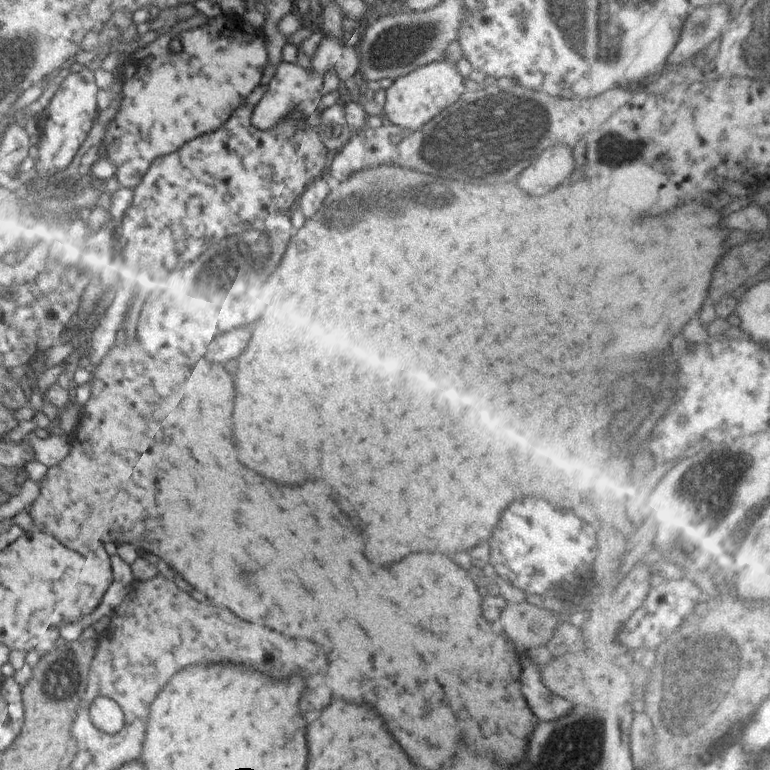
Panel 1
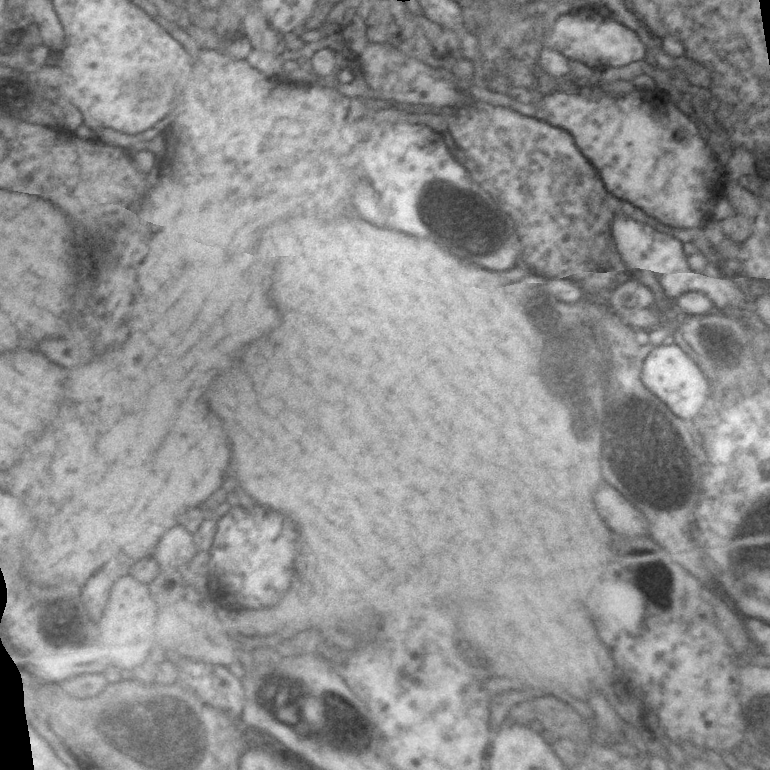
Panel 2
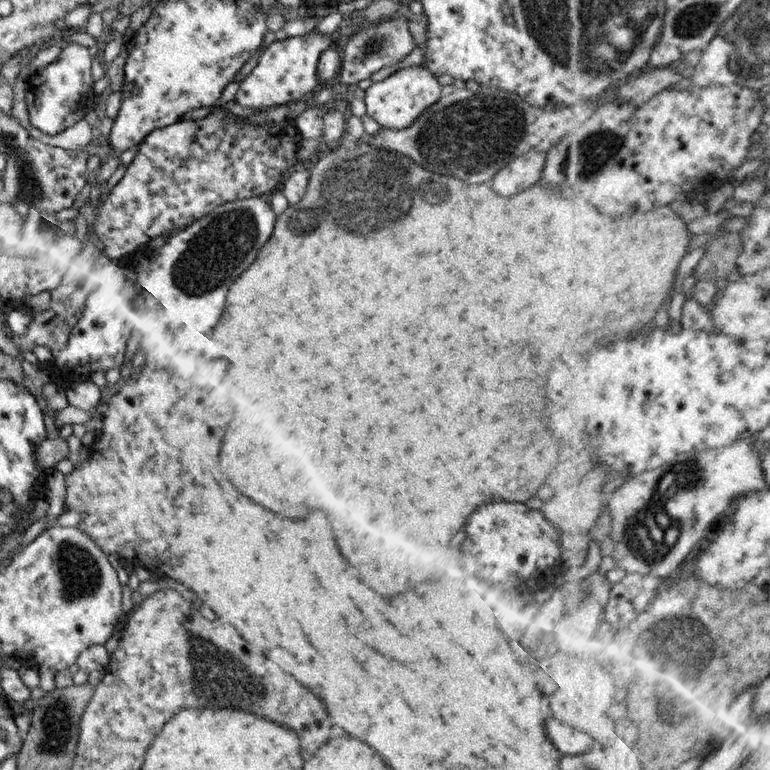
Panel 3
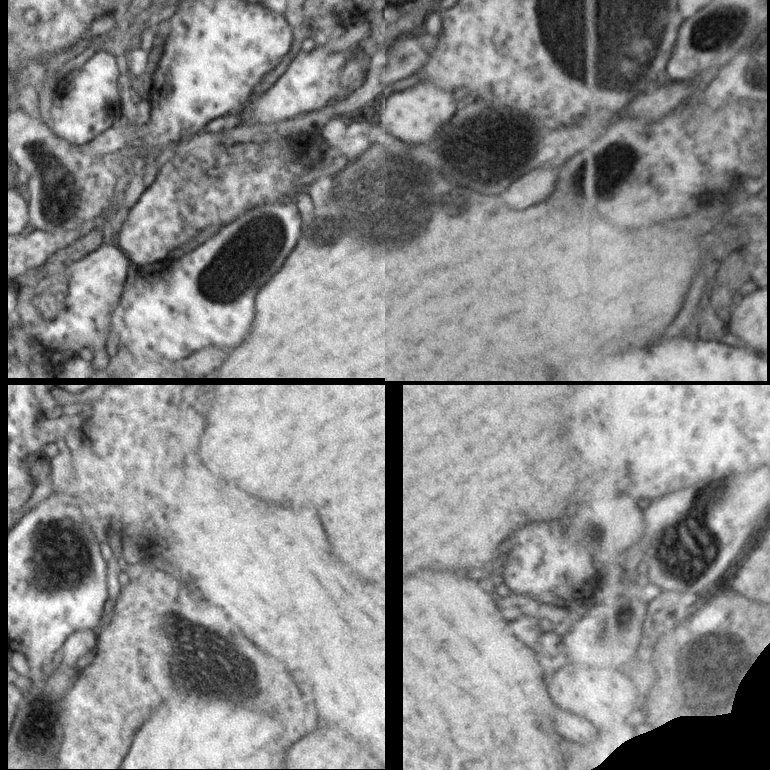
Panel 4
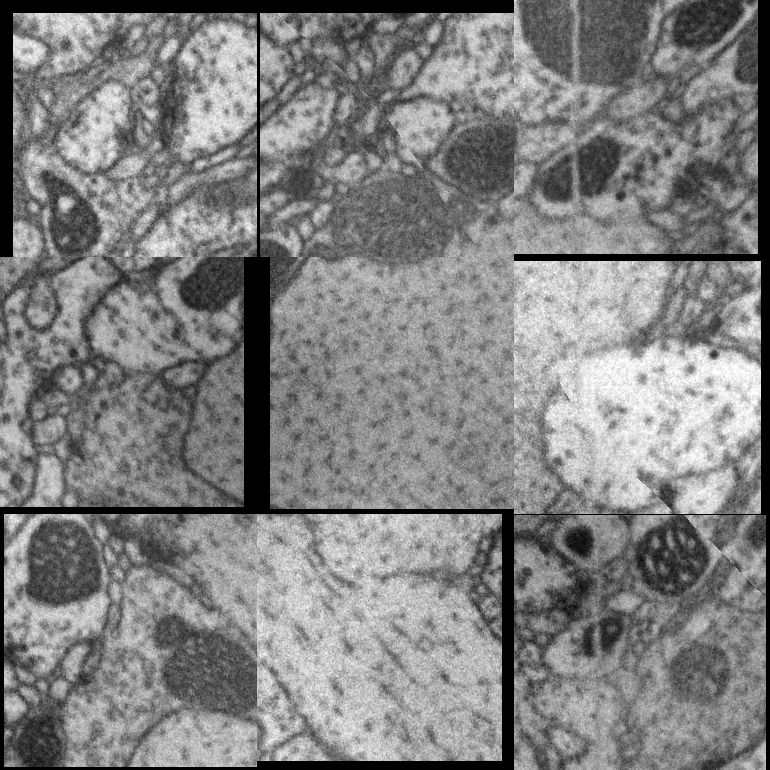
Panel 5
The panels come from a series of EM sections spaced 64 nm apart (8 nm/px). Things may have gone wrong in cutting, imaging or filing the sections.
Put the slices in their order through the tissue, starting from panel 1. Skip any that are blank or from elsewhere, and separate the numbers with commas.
1, 2, 3, 4, 5

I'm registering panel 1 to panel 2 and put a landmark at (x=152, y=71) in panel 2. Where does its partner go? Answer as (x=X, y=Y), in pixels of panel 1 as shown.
(x=44, y=565)

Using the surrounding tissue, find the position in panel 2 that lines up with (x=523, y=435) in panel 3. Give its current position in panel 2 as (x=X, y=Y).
(x=359, y=553)

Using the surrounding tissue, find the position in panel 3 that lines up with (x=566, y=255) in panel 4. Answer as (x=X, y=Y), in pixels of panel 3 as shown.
(x=550, y=243)

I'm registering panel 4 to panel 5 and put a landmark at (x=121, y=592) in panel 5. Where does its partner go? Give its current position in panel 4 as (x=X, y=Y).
(x=118, y=587)

